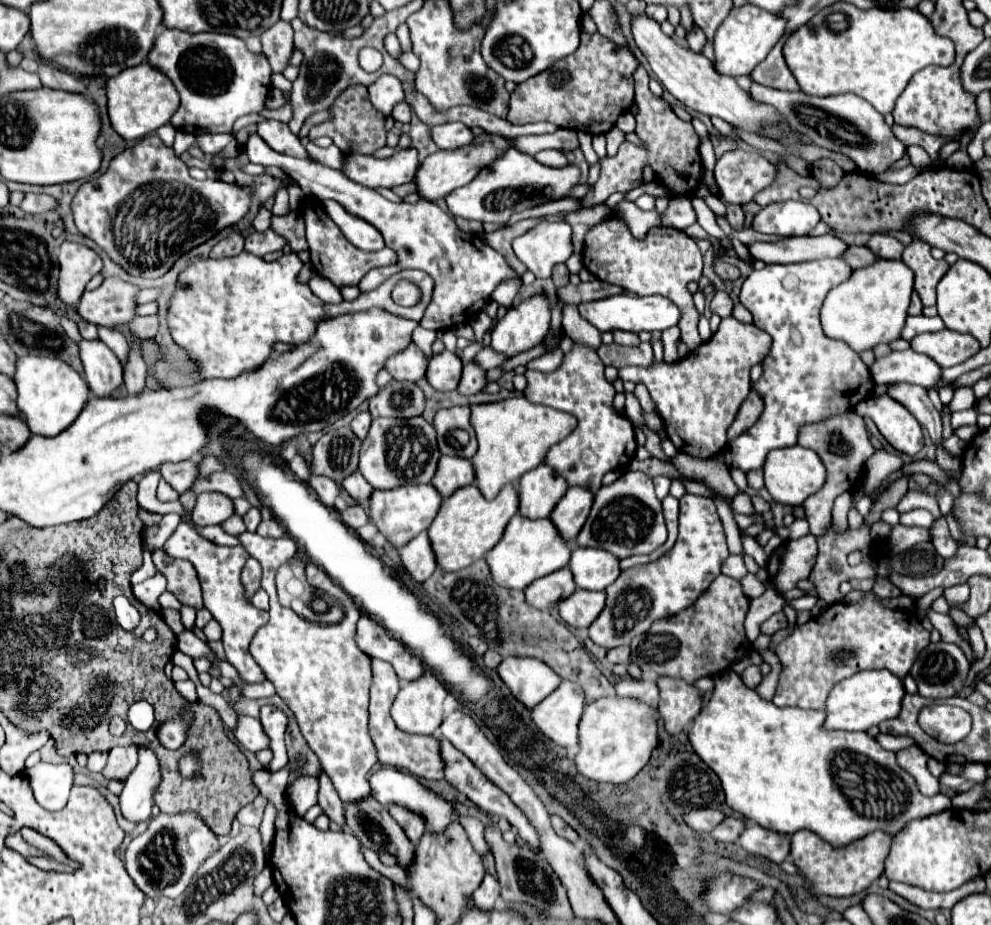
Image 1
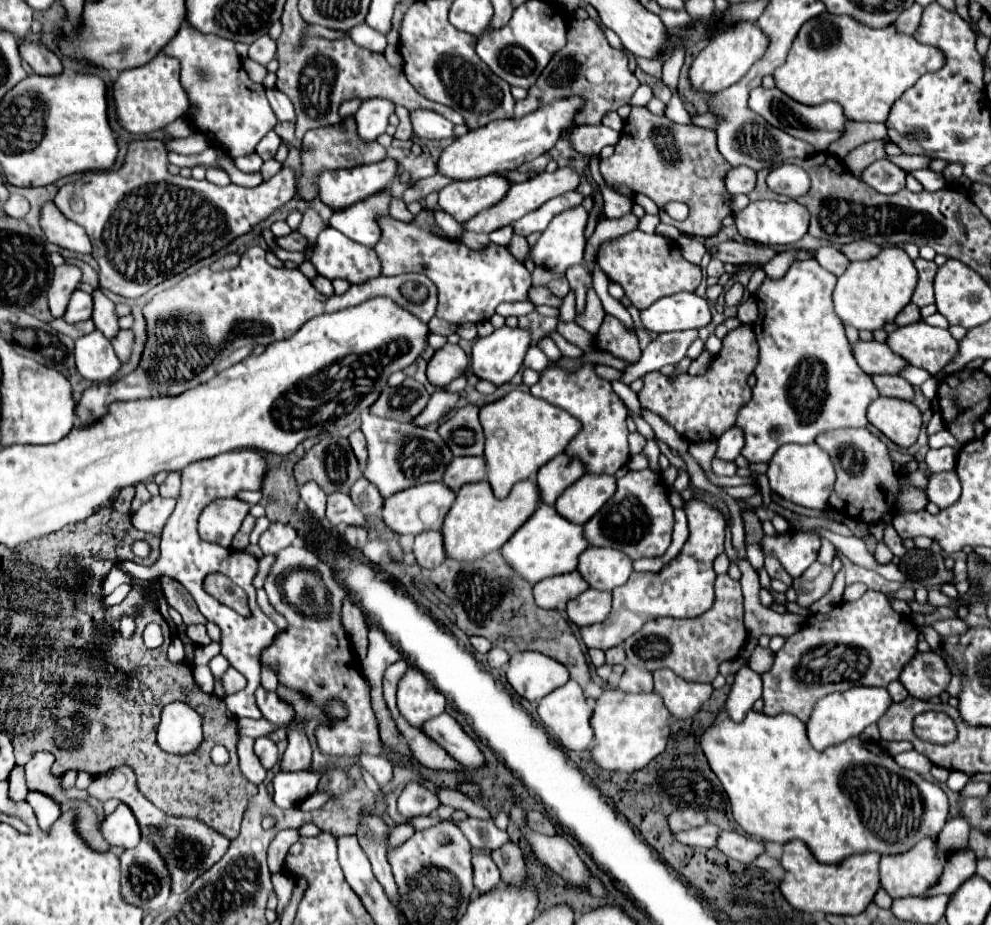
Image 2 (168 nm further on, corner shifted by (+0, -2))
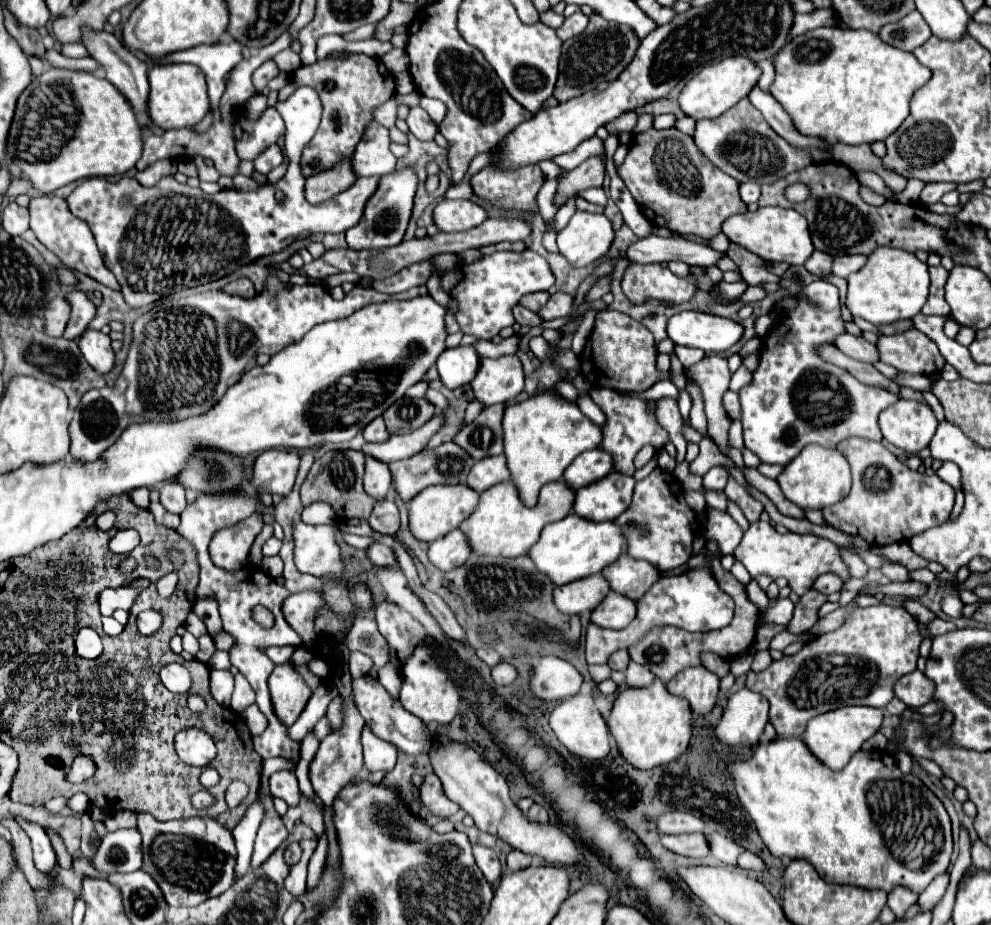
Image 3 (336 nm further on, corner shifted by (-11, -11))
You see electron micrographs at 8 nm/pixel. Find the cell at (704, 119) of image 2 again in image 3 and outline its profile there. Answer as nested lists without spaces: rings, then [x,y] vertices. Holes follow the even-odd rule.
[[[679,116],[677,120],[675,120],[675,128],[679,130],[679,132],[683,132],[683,134],[693,134],[693,130],[695,130],[695,120],[691,120],[689,116]]]

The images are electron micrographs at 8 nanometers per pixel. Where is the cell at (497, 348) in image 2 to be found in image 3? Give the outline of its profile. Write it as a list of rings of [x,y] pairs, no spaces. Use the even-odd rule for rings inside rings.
[[[501,356],[501,358],[481,358],[481,366],[479,366],[479,372],[477,376],[473,378],[471,382],[471,388],[473,388],[473,394],[475,394],[475,400],[483,404],[483,408],[489,408],[493,404],[505,404],[509,400],[513,400],[521,390],[523,390],[523,368],[521,368],[521,362],[517,356]]]

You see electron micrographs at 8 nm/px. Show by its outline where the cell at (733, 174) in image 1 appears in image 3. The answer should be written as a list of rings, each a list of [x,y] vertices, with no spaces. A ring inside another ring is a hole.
[[[755,182],[741,184],[741,186],[739,186],[739,194],[741,194],[741,200],[743,200],[745,204],[757,202],[757,198],[759,198],[759,194],[761,194],[761,186],[755,184]]]

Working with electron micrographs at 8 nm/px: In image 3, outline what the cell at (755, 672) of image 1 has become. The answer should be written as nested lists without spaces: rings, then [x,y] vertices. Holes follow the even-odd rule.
[[[747,688],[731,694],[721,720],[715,726],[717,742],[729,748],[755,748],[765,730],[767,712],[769,702],[761,694]]]

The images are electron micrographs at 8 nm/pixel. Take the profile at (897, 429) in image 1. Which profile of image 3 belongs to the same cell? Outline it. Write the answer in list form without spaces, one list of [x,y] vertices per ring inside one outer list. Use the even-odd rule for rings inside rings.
[[[897,400],[879,414],[883,438],[907,454],[927,448],[937,424],[933,410],[925,402],[915,400]]]

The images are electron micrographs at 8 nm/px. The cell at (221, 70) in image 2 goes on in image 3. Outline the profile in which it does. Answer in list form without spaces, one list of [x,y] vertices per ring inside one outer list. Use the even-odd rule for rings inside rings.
[[[267,108],[257,122],[249,122],[243,118],[243,112],[237,114],[237,154],[243,160],[255,160],[267,146],[275,144],[279,136],[283,136],[283,120],[275,108]]]

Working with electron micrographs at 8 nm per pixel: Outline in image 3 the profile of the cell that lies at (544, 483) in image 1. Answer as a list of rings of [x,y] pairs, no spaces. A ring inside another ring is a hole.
[[[595,448],[595,450],[587,450],[581,456],[577,456],[573,460],[573,464],[565,470],[563,478],[573,490],[579,490],[579,488],[607,476],[611,470],[613,470],[611,454]]]

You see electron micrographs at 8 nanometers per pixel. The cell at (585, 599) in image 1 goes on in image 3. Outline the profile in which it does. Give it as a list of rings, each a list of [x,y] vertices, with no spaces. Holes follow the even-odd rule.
[[[609,592],[605,600],[593,610],[591,622],[601,628],[621,630],[625,628],[637,612],[637,604],[633,600],[627,600],[627,596],[619,596],[619,592]]]

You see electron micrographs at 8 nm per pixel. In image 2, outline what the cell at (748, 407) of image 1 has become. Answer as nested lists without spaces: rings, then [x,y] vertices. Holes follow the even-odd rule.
[[[734,425],[730,429],[726,429],[720,439],[718,439],[718,451],[716,451],[716,457],[720,459],[736,459],[740,455],[744,447],[744,435],[742,431]]]

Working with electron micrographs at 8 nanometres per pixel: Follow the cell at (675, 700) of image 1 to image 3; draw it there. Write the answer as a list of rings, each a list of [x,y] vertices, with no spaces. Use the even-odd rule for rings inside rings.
[[[705,666],[685,668],[683,672],[679,672],[679,676],[667,682],[667,690],[675,696],[689,700],[695,714],[707,714],[717,702],[719,676]]]

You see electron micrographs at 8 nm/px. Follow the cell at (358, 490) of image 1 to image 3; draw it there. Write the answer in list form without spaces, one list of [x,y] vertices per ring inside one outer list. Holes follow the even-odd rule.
[[[393,498],[379,500],[367,522],[375,532],[395,536],[397,530],[399,530],[399,510],[397,510]]]

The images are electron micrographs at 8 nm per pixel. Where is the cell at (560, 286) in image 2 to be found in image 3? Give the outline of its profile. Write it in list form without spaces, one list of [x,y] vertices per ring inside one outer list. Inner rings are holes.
[[[557,292],[549,298],[549,302],[537,312],[541,320],[555,320],[555,318],[565,318],[573,310],[573,296]]]

